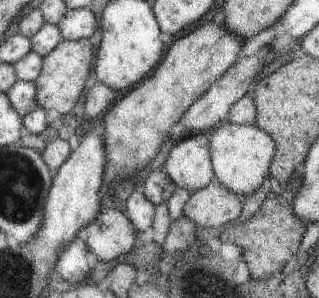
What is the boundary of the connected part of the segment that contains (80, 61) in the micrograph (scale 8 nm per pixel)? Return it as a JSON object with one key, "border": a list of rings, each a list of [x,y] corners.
{"border":[[[83,38],[79,40],[62,40],[42,57],[41,68],[37,78],[32,80],[35,84],[35,102],[38,106],[21,117],[22,129],[24,132],[31,134],[39,134],[47,128],[45,115],[47,110],[56,110],[60,115],[69,112],[79,94],[85,88],[85,80],[91,70],[91,56],[93,56],[93,46],[89,39]]]}

